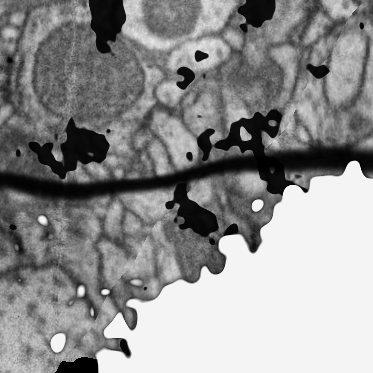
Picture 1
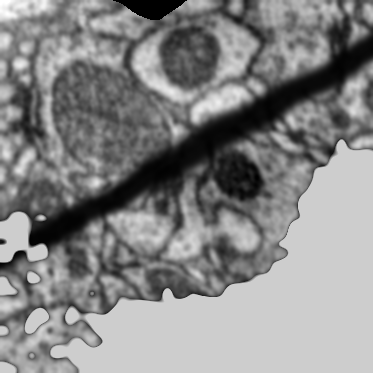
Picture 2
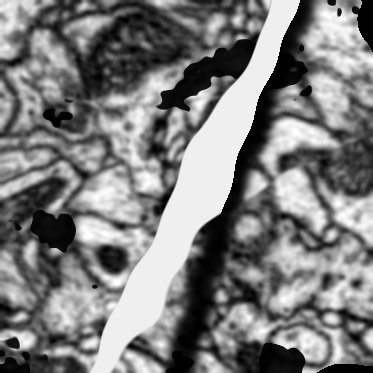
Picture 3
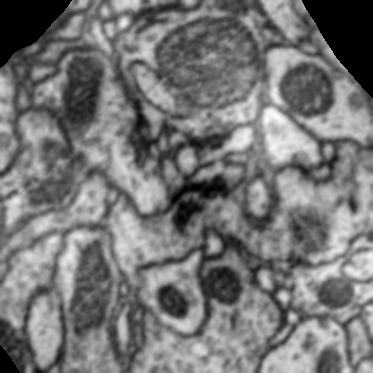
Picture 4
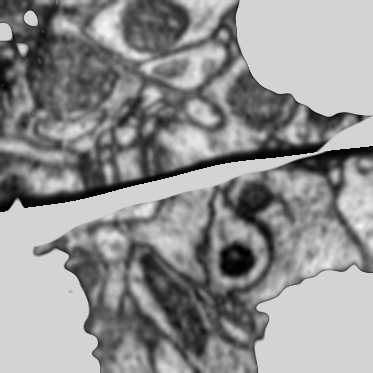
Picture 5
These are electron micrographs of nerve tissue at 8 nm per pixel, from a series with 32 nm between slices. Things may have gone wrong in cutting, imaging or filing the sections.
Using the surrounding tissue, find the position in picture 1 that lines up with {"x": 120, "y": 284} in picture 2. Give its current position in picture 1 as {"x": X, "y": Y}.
{"x": 120, "y": 254}

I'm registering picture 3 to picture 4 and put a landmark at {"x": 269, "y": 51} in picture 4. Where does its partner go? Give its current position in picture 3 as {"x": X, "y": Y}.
{"x": 279, "y": 115}

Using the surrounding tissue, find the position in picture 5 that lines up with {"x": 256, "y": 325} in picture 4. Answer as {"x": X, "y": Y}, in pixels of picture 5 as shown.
{"x": 302, "y": 194}

